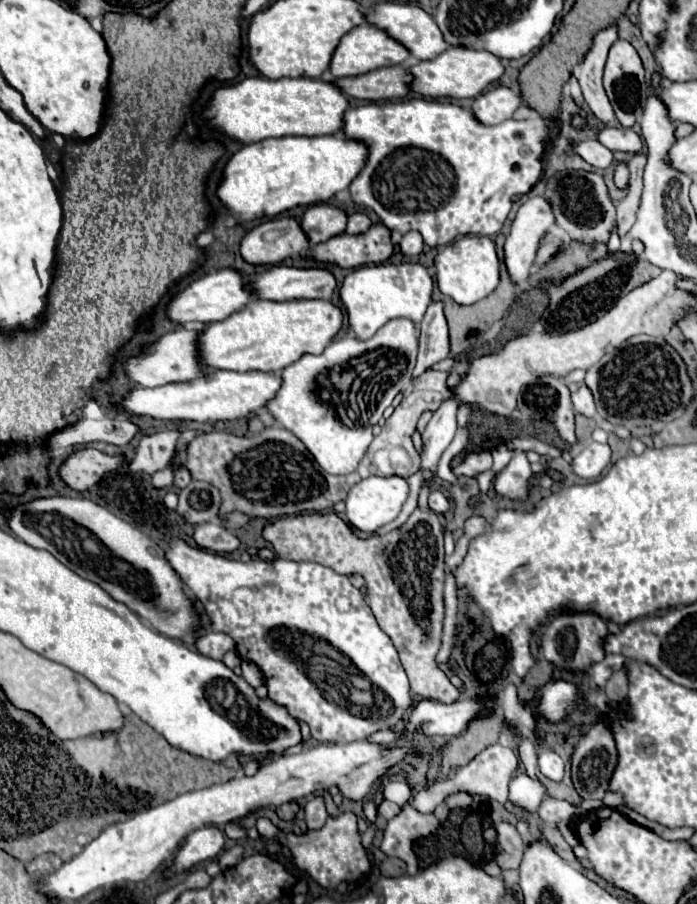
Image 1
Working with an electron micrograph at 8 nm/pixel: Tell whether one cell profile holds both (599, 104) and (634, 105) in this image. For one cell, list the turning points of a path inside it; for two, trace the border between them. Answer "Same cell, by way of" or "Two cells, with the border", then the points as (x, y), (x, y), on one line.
Two cells, with the border (616, 123), (616, 114), (603, 86), (603, 70), (608, 58), (608, 51), (619, 38)

